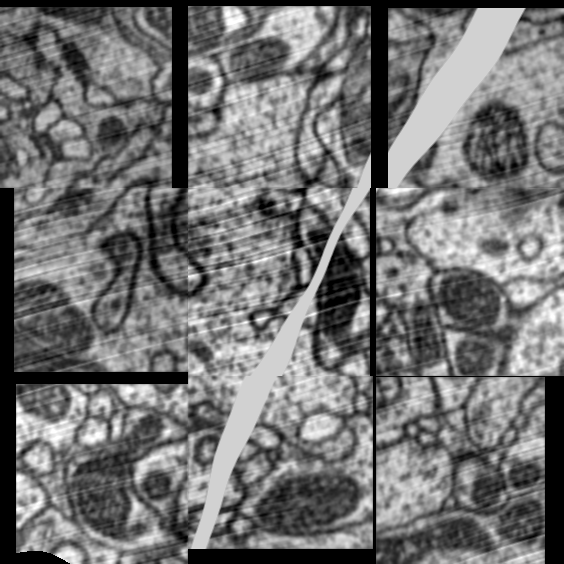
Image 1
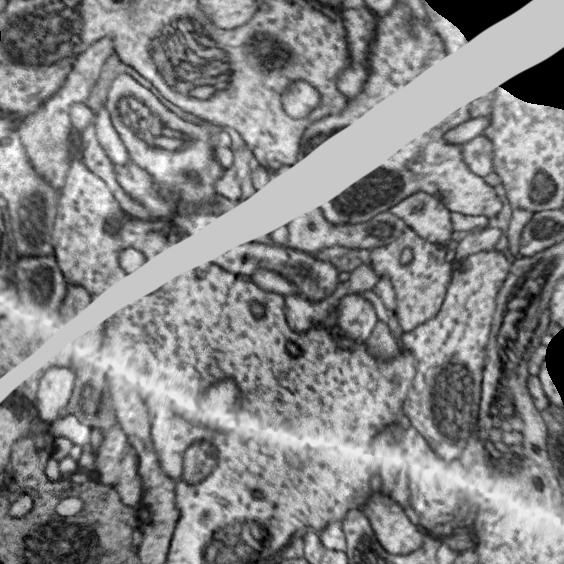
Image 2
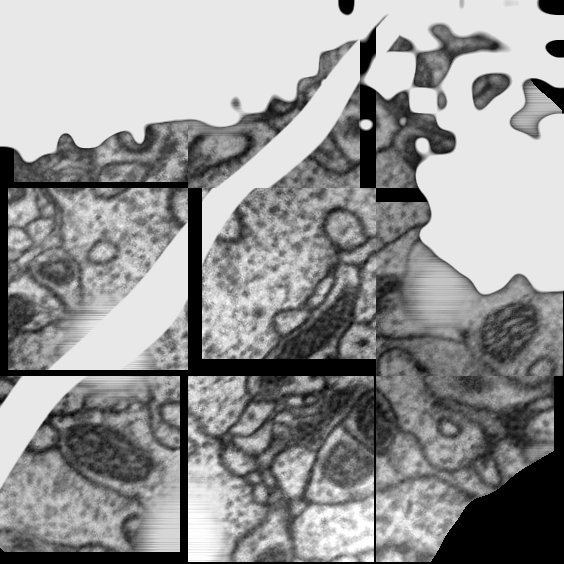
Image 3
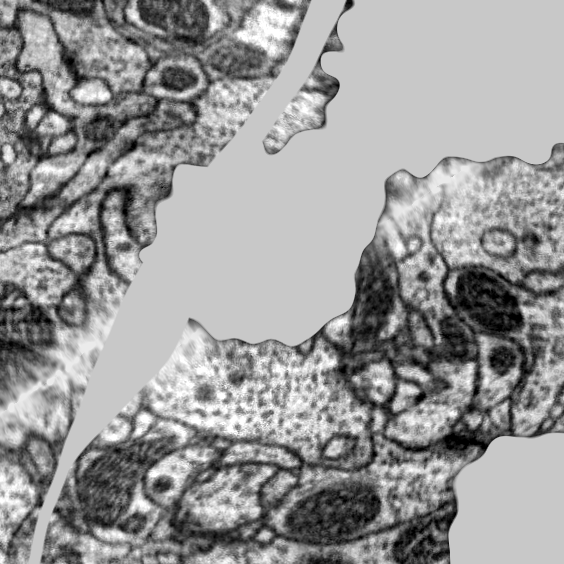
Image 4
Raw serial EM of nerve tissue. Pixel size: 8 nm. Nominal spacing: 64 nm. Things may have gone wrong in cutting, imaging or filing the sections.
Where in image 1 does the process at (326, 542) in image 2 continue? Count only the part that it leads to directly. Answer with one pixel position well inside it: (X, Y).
(117, 420)

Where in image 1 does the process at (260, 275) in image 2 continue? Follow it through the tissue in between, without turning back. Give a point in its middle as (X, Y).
(304, 263)

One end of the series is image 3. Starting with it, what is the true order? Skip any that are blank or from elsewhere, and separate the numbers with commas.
3, 1, 4, 2

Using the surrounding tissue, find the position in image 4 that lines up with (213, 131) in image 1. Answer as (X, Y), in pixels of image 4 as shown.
(197, 123)

